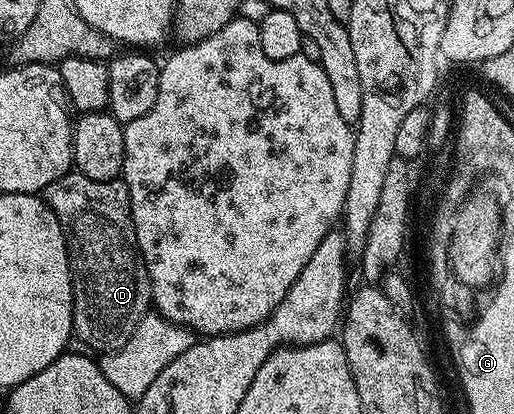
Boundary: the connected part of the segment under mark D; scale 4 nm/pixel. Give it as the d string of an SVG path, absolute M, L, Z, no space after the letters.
M72 171L66 173L61 179L57 179L53 183L49 183L49 187L43 190L41 194L44 201L51 206L51 210L57 215L57 219L63 228L63 234L67 240L67 258L71 264L71 286L73 287L73 333L76 338L80 337L88 350L94 351L96 354L102 355L112 353L121 347L125 347L125 343L129 343L129 335L133 335L133 331L137 327L137 323L152 308L151 300L151 280L147 274L147 268L143 262L143 257L139 253L139 244L137 243L137 235L133 227L133 219L131 218L131 200L129 199L129 191L127 184L122 179L113 181L98 181L97 179L89 179L84 173Z

